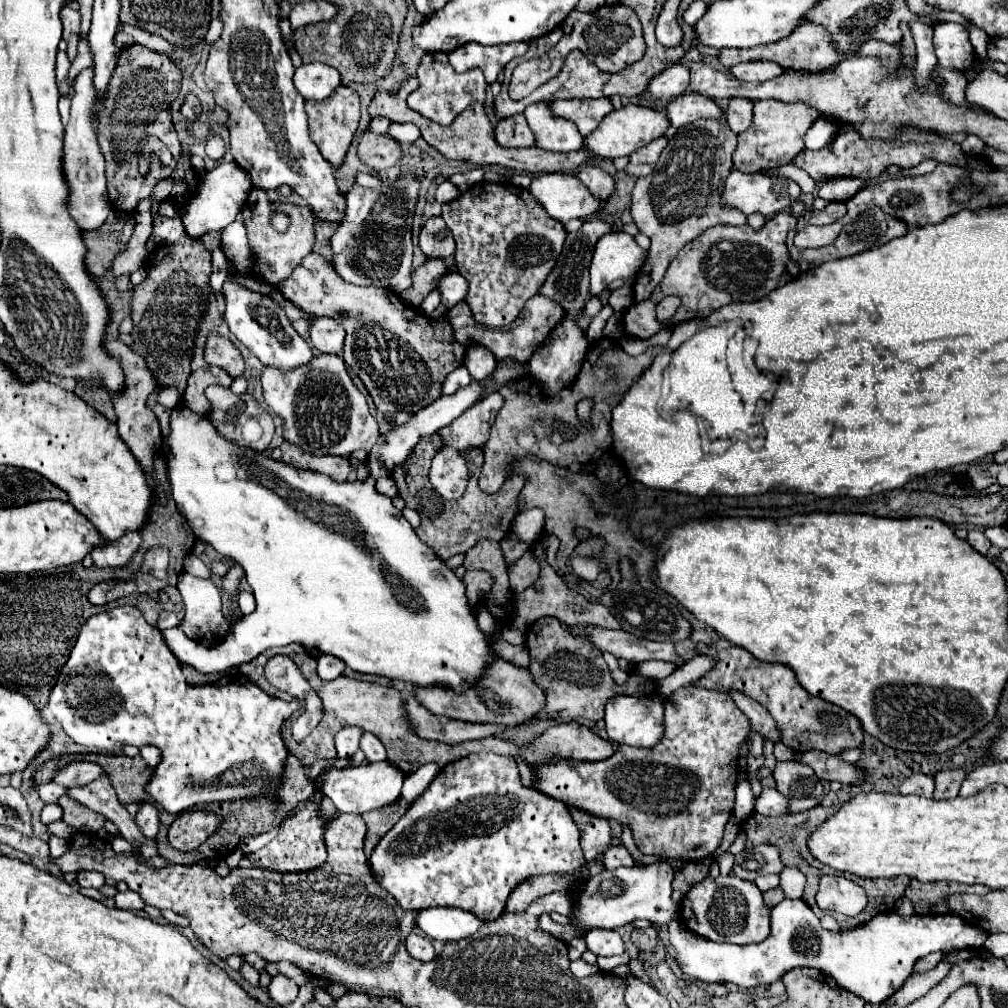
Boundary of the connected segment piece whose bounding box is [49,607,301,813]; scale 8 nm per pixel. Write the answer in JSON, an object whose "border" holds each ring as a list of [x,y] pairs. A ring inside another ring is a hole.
{"border":[[[117,607],[113,611],[105,611],[105,613],[97,613],[91,619],[87,619],[87,623],[81,627],[81,633],[65,661],[65,665],[61,667],[61,675],[59,681],[55,683],[51,697],[49,697],[49,709],[55,715],[55,719],[59,721],[59,725],[63,727],[63,731],[77,743],[87,745],[87,747],[97,747],[97,749],[119,749],[121,745],[155,745],[161,751],[161,761],[157,765],[157,777],[153,777],[153,783],[145,785],[145,791],[149,793],[149,797],[153,801],[157,801],[167,813],[181,813],[185,809],[191,809],[197,803],[223,803],[223,801],[237,801],[237,799],[249,799],[249,797],[259,797],[263,793],[269,791],[279,791],[283,789],[285,777],[281,777],[285,773],[287,767],[287,757],[291,755],[283,735],[281,735],[281,727],[283,723],[299,709],[299,701],[283,701],[277,697],[267,695],[265,691],[261,691],[253,681],[249,681],[245,675],[241,673],[231,673],[227,677],[223,677],[217,683],[205,683],[205,685],[191,685],[185,681],[185,675],[181,671],[181,663],[177,661],[177,657],[171,653],[171,649],[165,645],[161,631],[153,625],[149,625],[143,615],[135,609],[135,607]]]}

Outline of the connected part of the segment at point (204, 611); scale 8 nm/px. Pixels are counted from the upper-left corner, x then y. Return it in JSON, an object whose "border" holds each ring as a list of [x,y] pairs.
{"border":[[[181,573],[177,589],[185,605],[181,629],[187,637],[201,641],[207,637],[225,637],[229,633],[231,623],[221,613],[221,591],[211,579]]]}

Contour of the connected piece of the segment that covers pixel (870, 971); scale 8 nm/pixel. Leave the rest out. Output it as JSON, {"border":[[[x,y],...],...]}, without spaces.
{"border":[[[783,899],[771,909],[771,933],[761,943],[729,945],[707,941],[685,929],[679,915],[669,925],[669,937],[681,971],[701,981],[757,987],[779,981],[795,967],[813,967],[831,975],[843,989],[855,993],[863,1001],[879,1005],[905,983],[917,959],[935,951],[951,953],[957,949],[981,947],[987,939],[987,931],[965,923],[953,913],[901,917],[891,911],[875,915],[875,919],[851,931],[833,933],[821,927],[817,915],[803,899]]]}

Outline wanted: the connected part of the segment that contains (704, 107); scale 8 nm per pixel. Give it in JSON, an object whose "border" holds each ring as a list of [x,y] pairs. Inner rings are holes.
{"border":[[[683,93],[671,99],[667,105],[667,117],[673,127],[683,127],[703,117],[719,119],[721,115],[723,115],[721,107],[709,97],[699,95],[699,93]]]}

